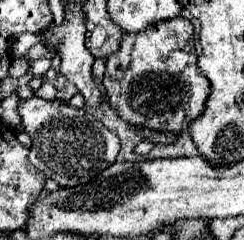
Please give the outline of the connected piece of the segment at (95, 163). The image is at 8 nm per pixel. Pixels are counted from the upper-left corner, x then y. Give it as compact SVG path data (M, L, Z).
M33 95L31 99L19 101L17 113L27 135L33 141L29 153L31 165L35 165L61 187L83 185L115 163L115 157L121 147L117 135L111 133L101 121L97 121L85 109L67 107L59 99L43 101L37 95Z

